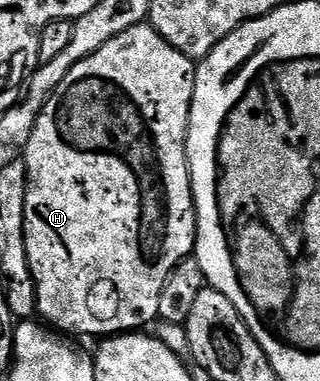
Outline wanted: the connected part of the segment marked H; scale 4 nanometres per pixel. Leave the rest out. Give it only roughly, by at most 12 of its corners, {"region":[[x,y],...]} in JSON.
{"region":[[149,22],[24,152],[38,315],[158,319],[195,254],[195,60]]}

